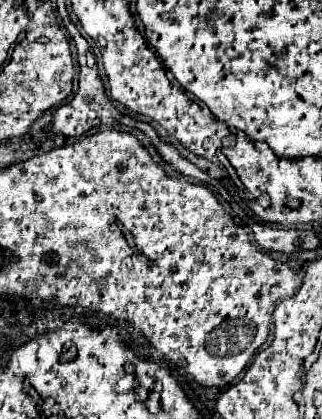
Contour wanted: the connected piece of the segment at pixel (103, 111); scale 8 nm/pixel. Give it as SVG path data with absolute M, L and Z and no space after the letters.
M75 43L77 48L77 61L79 61L79 91L73 95L73 101L67 101L65 105L53 109L53 121L49 125L49 135L65 135L65 137L81 137L93 127L101 125L115 125L121 123L121 113L115 109L115 105L105 95L103 83L97 73L97 63L93 59L93 53L87 43Z

